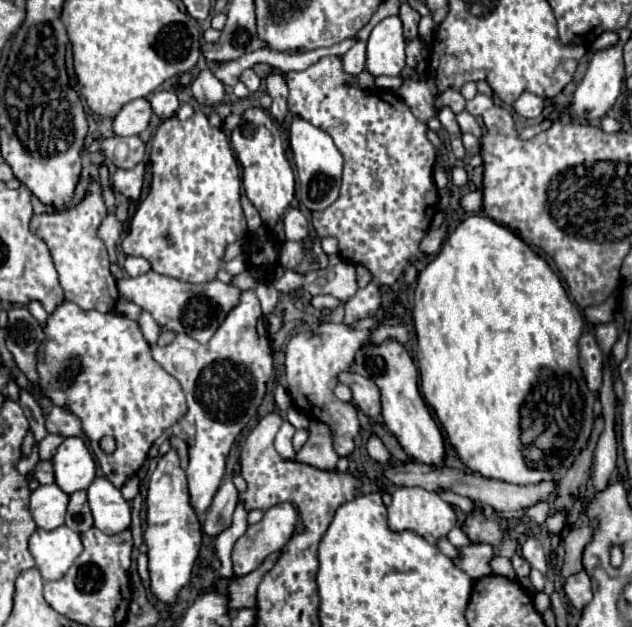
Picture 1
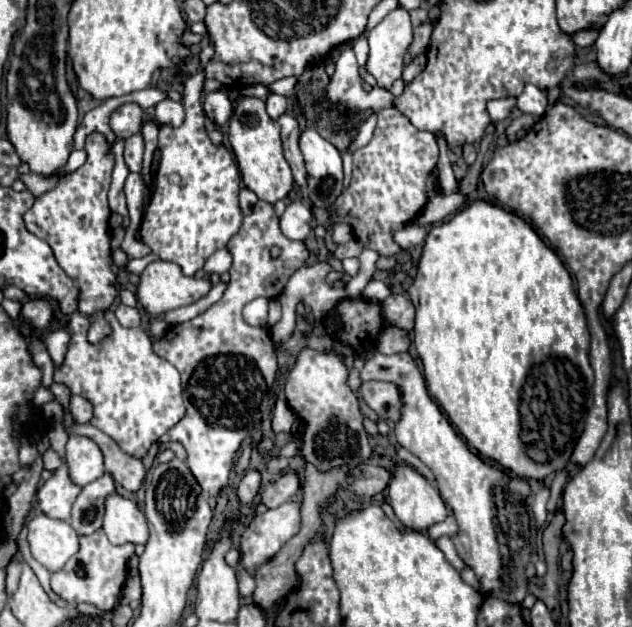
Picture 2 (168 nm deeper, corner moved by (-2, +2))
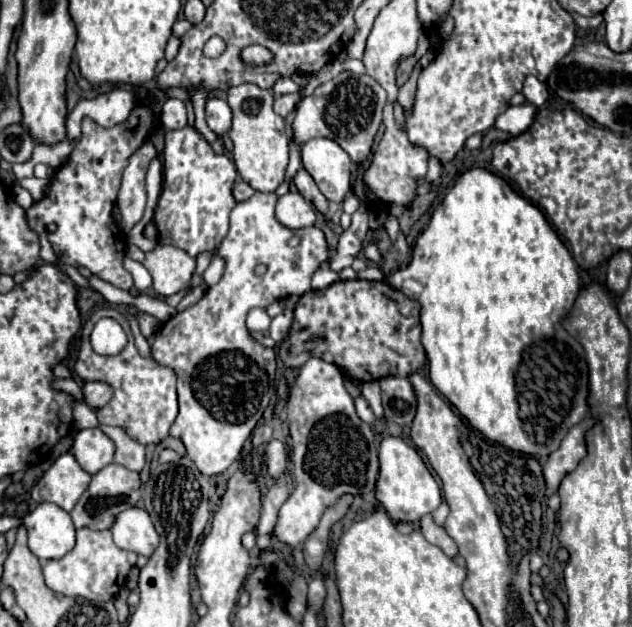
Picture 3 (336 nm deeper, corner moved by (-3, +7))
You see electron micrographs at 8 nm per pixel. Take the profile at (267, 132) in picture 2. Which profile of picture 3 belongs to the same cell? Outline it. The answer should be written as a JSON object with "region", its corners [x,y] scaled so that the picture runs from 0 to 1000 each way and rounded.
{"region":[[[384,132],[359,145],[359,164],[369,174],[362,219],[369,225],[369,254],[378,279],[403,305],[432,308],[451,289],[457,260],[457,222],[451,215],[448,187],[432,177],[432,148],[403,132]]]}

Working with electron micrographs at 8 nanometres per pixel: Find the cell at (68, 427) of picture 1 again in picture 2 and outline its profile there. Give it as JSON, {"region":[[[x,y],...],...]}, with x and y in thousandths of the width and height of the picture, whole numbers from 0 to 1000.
{"region":[[[114,632],[111,657],[123,676],[136,676],[146,667],[146,644],[133,632]]]}

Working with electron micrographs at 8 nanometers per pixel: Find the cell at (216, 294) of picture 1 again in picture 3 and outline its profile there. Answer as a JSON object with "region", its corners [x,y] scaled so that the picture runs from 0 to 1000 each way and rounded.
{"region":[[[204,391],[198,407],[229,423],[242,442],[242,464],[255,477],[271,474],[283,464],[296,464],[302,458],[309,413],[280,394],[248,391],[239,404],[226,404],[220,394]]]}

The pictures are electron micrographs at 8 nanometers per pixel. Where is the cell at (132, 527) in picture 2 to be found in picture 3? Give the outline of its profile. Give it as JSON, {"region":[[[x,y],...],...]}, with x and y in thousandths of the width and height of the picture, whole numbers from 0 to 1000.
{"region":[[[207,809],[182,825],[176,841],[179,863],[185,872],[236,888],[252,869],[252,853],[239,834],[239,825],[223,809]]]}

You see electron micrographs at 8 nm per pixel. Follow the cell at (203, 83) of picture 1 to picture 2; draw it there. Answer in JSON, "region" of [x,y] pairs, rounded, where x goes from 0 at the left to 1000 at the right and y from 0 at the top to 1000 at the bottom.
{"region":[[[348,144],[326,150],[320,169],[323,169],[326,185],[329,185],[339,198],[345,198],[345,201],[358,198],[361,188],[364,188],[364,182],[367,182],[367,166],[364,166],[361,153],[358,153],[354,147],[348,147]]]}

